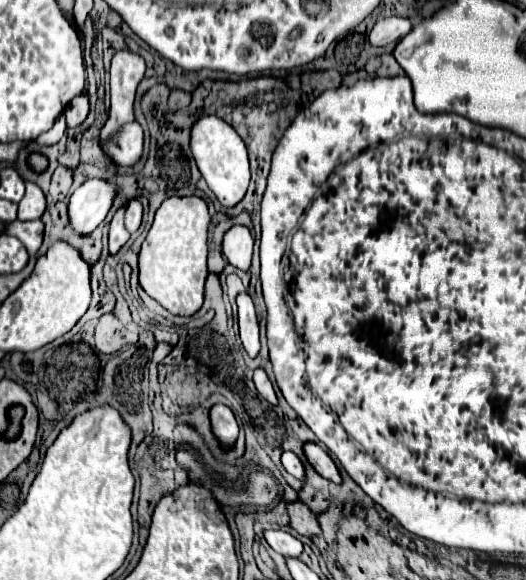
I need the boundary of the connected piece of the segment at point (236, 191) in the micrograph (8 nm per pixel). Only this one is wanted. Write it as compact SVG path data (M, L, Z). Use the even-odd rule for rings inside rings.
M205 116L195 122L191 130L191 152L195 156L197 168L203 174L205 182L217 196L217 200L225 208L235 208L247 194L249 180L251 180L251 170L249 170L249 160L247 160L247 148L241 140L241 136L221 118L217 116Z

